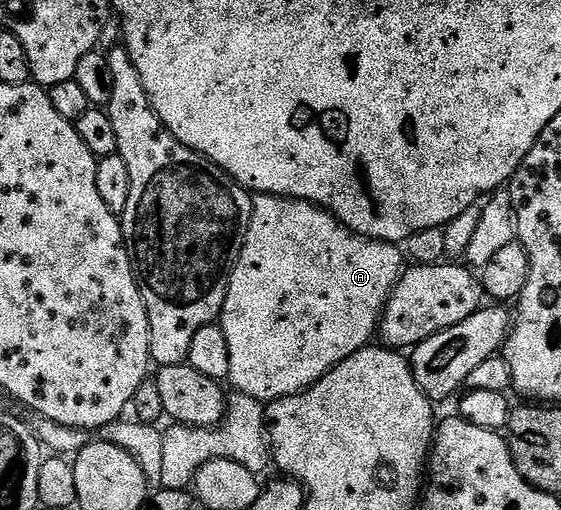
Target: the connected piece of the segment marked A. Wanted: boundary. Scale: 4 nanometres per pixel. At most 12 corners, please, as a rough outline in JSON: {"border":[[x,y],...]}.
{"border":[[257,194],[229,384],[291,397],[375,340],[397,244]]}

